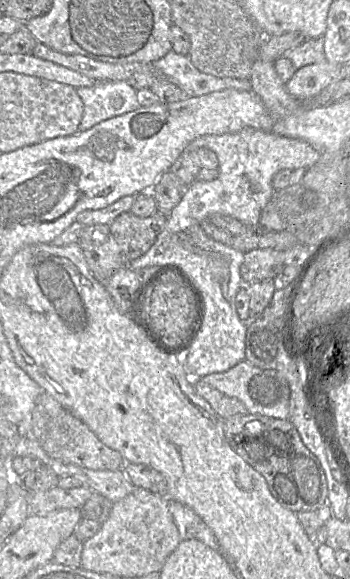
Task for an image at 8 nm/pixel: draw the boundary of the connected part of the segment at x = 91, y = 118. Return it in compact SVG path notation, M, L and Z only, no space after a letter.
M96 81L91 87L78 88L77 93L84 105L78 132L140 107L137 90L127 81Z

